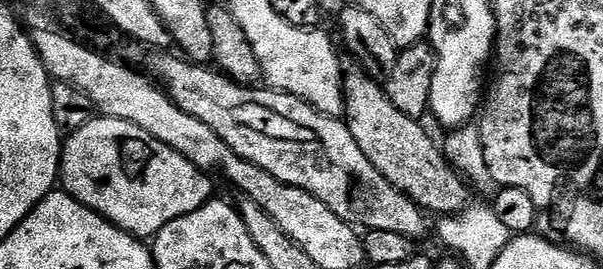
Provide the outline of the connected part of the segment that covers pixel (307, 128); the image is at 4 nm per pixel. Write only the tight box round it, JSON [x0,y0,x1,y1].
[146,51,427,239]

